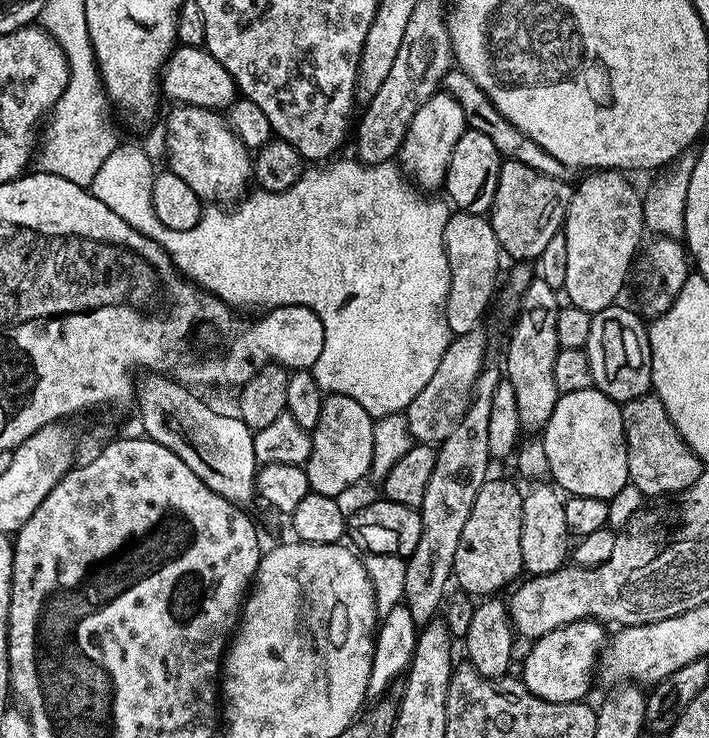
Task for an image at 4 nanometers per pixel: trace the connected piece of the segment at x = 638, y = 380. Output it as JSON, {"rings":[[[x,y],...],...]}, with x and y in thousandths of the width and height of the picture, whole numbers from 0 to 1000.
{"rings":[[[867,409],[848,423],[835,424],[832,458],[827,467],[836,522],[870,545],[913,537],[920,531],[920,481],[914,446],[901,421],[890,423],[876,412]]]}

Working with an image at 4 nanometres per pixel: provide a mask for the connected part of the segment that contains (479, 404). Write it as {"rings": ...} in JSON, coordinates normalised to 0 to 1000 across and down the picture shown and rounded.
{"rings":[[[694,496],[680,500],[671,514],[666,543],[660,546],[657,561],[615,607],[612,642],[606,642],[601,675],[595,675],[590,690],[595,702],[595,729],[590,729],[590,740],[584,740],[584,745],[573,755],[573,794],[567,818],[578,827],[590,848],[616,839],[622,828],[626,810],[640,786],[640,749],[646,745],[646,733],[652,729],[657,702],[663,702],[663,690],[669,686],[669,675],[674,675],[674,664],[680,664],[683,652],[690,649],[691,545],[707,514],[707,500],[705,504]]]}

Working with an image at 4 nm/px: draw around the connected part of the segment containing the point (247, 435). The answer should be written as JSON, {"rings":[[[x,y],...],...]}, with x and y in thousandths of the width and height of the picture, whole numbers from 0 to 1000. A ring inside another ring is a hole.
{"rings":[[[209,504],[192,516],[189,533],[190,551],[197,551],[197,575],[202,589],[219,593],[234,610],[251,615],[296,664],[329,683],[350,686],[355,672],[362,671],[361,641],[364,627],[360,621],[357,581],[339,570],[337,562],[320,564],[305,553],[298,553],[288,542],[275,537],[272,527],[252,520],[224,504]]]}

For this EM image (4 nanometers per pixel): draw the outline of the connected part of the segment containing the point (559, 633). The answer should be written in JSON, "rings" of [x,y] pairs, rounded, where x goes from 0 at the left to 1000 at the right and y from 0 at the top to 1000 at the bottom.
{"rings":[[[815,840],[804,843],[797,851],[776,854],[776,859],[769,862],[755,863],[749,869],[750,879],[739,894],[739,912],[736,912],[738,924],[748,935],[748,940],[783,954],[811,954],[822,950],[828,944],[824,942],[835,932],[835,921],[838,927],[838,912],[846,897],[846,885],[852,882],[855,871],[852,851],[853,847],[843,840]]]}

